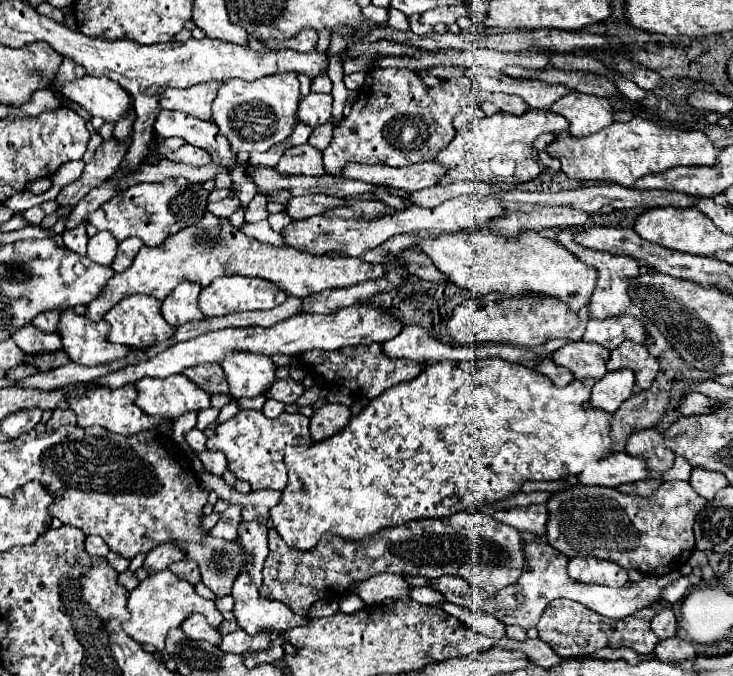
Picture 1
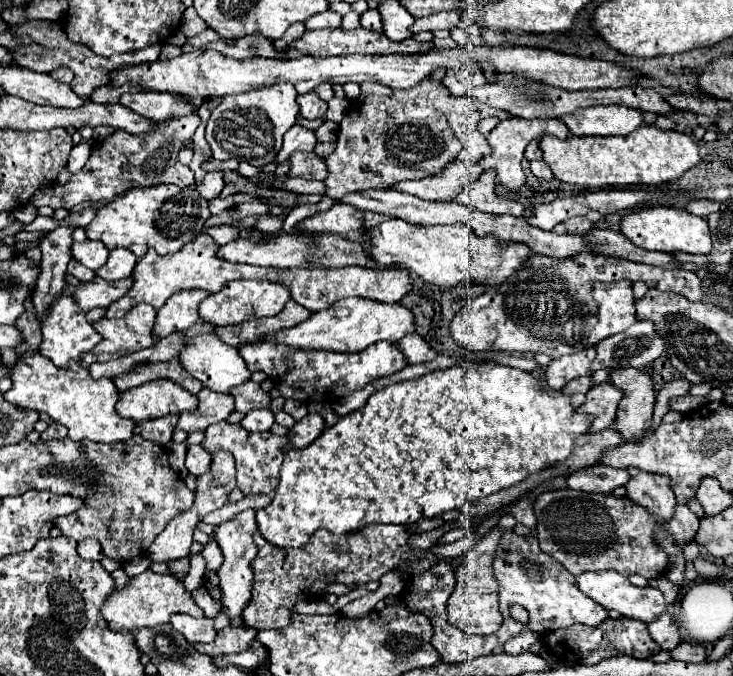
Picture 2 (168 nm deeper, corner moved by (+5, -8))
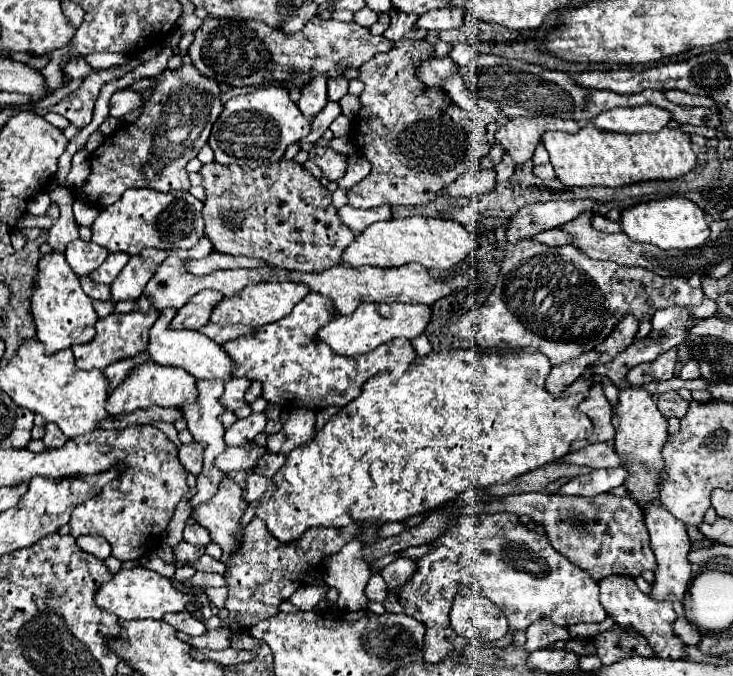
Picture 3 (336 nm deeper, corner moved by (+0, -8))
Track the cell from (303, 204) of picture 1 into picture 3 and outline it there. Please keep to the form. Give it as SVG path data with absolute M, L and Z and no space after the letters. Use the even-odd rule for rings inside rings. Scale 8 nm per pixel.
M345 205L345 207L339 209L339 219L355 235L359 235L361 231L365 231L371 223L385 221L389 217L391 217L391 207L389 205L381 205L381 207L375 207L375 209L355 209L351 205Z

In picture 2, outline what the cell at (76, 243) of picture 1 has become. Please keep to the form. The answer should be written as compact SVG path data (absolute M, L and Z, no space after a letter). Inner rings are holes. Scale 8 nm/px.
M74 259L68 263L68 273L72 277L76 277L78 281L92 281L94 279L94 271L86 269L84 265L78 265L78 261L74 261Z

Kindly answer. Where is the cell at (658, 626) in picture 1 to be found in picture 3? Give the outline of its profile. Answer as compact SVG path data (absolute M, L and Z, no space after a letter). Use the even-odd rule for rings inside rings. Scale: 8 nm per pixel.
M679 617L673 625L673 633L685 643L685 645L697 645L701 635L693 623L689 623L685 617Z

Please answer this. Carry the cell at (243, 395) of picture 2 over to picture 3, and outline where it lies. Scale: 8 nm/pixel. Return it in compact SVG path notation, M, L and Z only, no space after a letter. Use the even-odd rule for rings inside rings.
M231 379L231 381L227 381L225 383L225 393L223 393L223 397L219 399L223 405L227 405L227 409L231 409L231 411L237 411L239 407L243 407L243 405L247 405L247 401L245 401L245 393L247 393L247 389L251 387L251 381L247 381L247 379Z

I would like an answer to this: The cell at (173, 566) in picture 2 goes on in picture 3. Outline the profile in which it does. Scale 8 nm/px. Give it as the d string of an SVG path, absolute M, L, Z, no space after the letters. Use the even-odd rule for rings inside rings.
M181 541L177 547L175 547L175 561L177 563L193 563L193 561L197 561L201 555L203 555L203 547L199 547L199 545L191 545L191 543L187 543L187 541Z

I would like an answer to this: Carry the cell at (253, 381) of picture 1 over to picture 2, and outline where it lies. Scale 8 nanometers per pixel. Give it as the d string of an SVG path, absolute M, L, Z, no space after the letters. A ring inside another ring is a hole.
M198 333L194 337L190 337L182 349L178 351L178 361L182 361L180 365L192 375L196 377L204 387L214 389L218 393L230 393L232 387L244 383L250 379L250 371L246 369L246 363L242 361L242 357L238 357L238 351L230 345L226 345L224 341L220 341L214 335L206 335L206 333Z

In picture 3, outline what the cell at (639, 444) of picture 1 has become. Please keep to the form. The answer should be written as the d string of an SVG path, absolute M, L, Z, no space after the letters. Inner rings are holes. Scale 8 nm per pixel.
M659 501L645 503L643 515L645 515L649 535L651 535L651 549L657 557L657 571L655 571L655 583L653 583L651 597L655 597L659 601L665 599L671 603L683 601L685 591L691 581L691 563L687 559L687 555L691 551L691 541L687 537L685 523L679 521L677 517L671 517L671 513L667 513L667 509L663 509L663 505Z

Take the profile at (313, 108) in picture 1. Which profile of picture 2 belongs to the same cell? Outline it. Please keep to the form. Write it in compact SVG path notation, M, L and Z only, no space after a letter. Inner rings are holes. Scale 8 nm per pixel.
M310 91L306 95L298 95L296 101L300 105L300 115L304 119L318 119L318 117L324 117L324 113L326 113L326 103L318 97L316 91Z

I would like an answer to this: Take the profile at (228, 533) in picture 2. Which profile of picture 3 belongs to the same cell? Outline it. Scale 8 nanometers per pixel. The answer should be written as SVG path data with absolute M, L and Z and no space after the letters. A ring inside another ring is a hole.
M225 477L215 497L191 513L199 525L209 529L211 541L223 549L223 561L227 561L227 553L231 553L231 549L239 545L239 537L243 537L245 527L241 525L241 517L247 507L249 503L243 501L243 489Z

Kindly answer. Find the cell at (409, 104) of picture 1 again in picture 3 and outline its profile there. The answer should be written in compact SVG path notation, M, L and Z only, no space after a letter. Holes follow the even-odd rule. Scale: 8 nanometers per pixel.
M399 41L386 53L377 53L359 69L359 81L365 89L359 95L361 111L355 125L355 145L361 155L371 163L371 173L347 189L347 199L353 207L379 207L379 205L423 205L437 199L441 187L453 183L465 171L477 171L479 159L489 153L489 149L471 149L473 143L483 143L485 137L477 129L473 113L459 109L443 89L427 87L419 77L417 69L423 61L431 59L435 47L429 41Z

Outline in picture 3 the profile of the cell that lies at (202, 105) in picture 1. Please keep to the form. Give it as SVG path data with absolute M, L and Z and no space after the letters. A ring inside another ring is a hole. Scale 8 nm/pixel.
M125 89L125 91L117 91L117 93L111 97L111 111L109 111L109 115L113 115L113 117L123 117L123 115L127 115L127 113L131 113L131 111L141 109L141 107L143 107L143 97L141 97L141 93Z

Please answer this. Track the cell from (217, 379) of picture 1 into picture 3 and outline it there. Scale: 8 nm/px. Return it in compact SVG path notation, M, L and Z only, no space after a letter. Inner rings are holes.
M147 351L135 355L135 357L129 357L129 359L123 359L123 361L117 361L115 365L109 365L103 373L107 373L107 379L109 379L109 385L111 385L111 391L117 389L117 385L123 383L123 379L129 377L129 373L141 365L141 363L149 363L151 361L151 355Z

